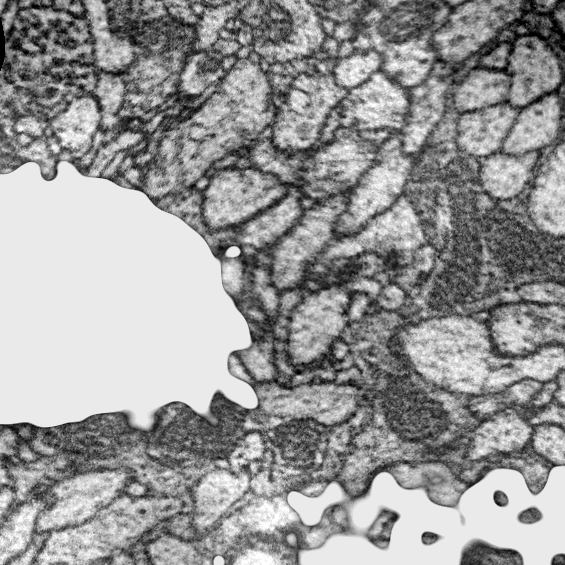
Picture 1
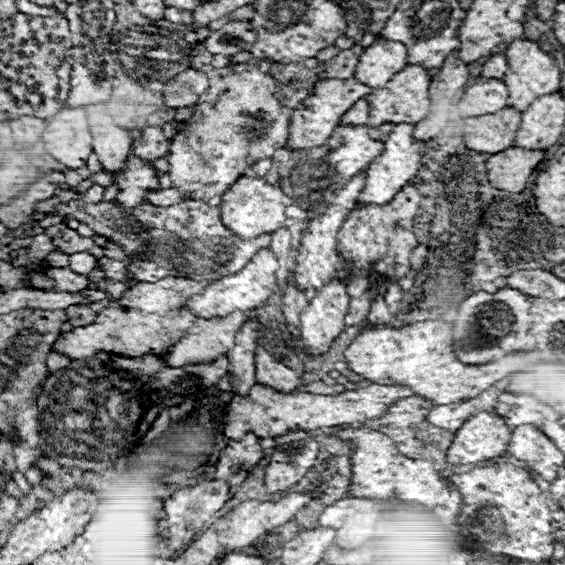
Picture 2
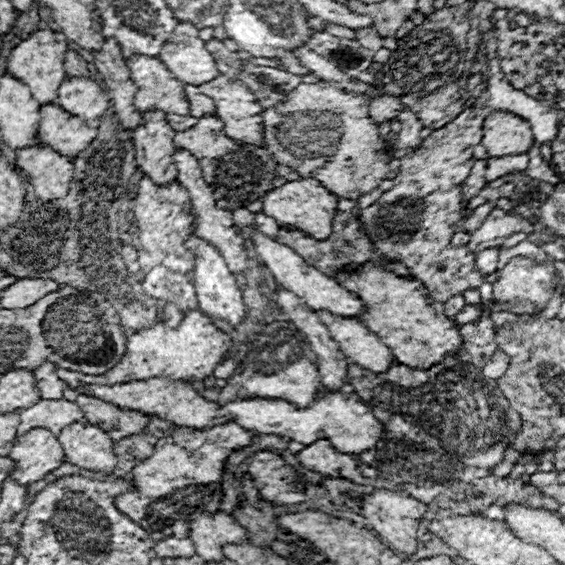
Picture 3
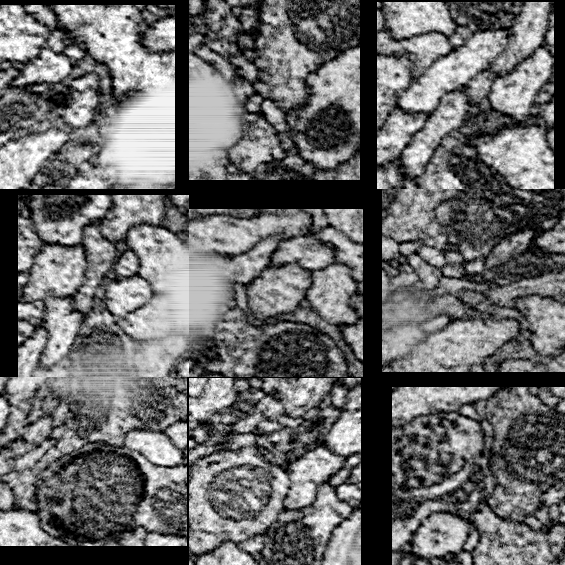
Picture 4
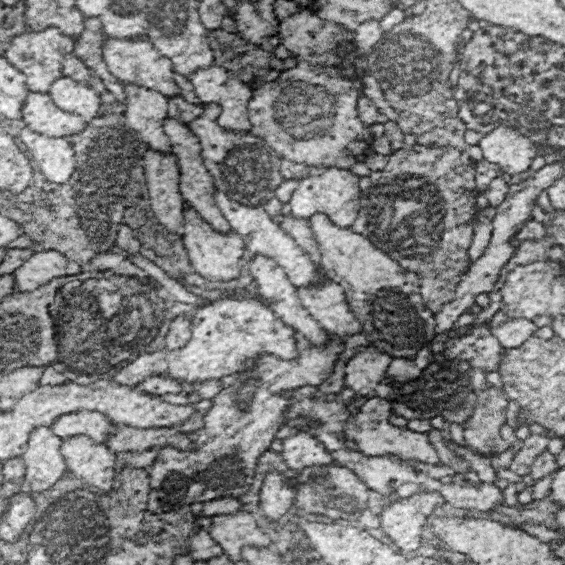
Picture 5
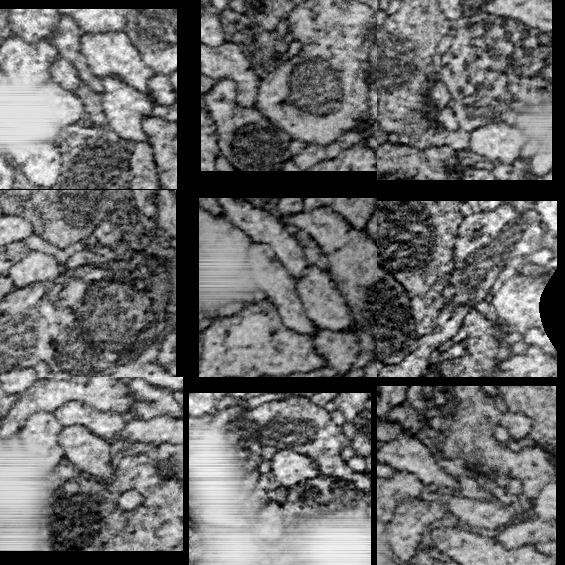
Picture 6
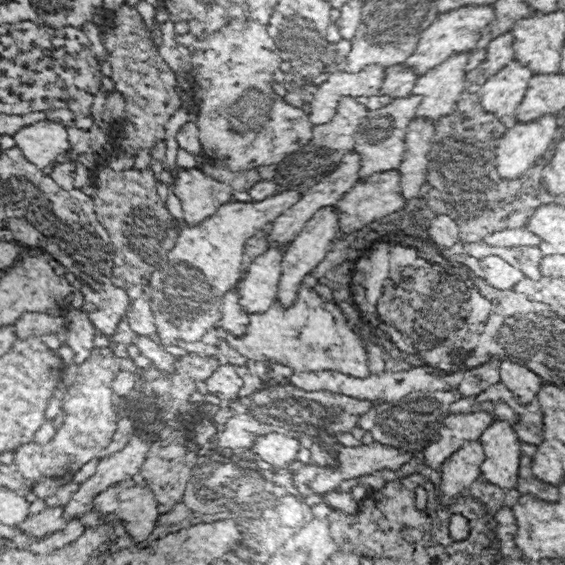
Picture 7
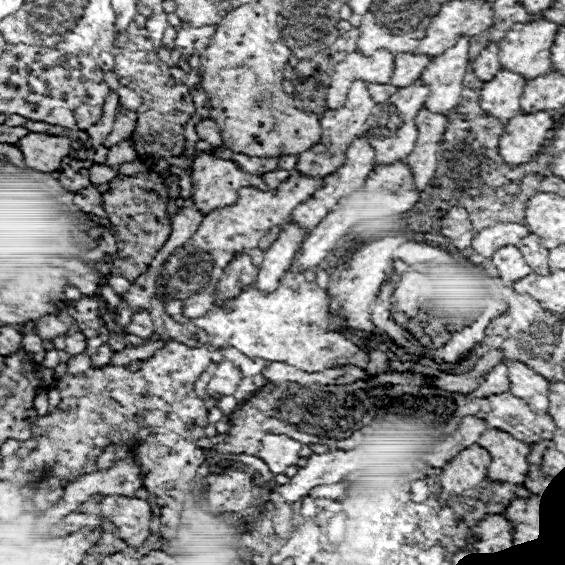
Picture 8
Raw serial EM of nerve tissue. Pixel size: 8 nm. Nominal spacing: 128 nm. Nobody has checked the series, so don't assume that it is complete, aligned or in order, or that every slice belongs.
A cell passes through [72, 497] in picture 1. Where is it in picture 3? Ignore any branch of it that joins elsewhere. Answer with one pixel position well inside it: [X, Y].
[537, 526]

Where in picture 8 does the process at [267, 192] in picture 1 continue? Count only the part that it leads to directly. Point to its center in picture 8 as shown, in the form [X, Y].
[216, 182]

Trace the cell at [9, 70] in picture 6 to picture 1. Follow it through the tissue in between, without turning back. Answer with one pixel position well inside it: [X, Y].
[535, 70]

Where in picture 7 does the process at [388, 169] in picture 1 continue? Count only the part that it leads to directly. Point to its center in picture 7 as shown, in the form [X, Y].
[443, 85]

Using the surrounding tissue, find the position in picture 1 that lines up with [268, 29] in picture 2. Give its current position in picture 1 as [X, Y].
[269, 26]

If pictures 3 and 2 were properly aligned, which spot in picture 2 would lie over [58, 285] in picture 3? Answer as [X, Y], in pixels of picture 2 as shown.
[501, 274]

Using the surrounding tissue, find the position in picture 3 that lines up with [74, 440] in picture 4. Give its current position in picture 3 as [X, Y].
[109, 277]

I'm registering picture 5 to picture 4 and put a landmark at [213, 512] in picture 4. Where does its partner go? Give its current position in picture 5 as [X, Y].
[337, 137]

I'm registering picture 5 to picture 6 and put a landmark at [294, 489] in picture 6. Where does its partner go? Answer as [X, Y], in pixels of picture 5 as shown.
[300, 474]

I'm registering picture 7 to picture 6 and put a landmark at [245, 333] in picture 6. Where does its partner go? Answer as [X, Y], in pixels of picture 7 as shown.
[328, 328]

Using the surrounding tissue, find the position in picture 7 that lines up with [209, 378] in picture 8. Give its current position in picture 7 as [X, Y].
[218, 377]

